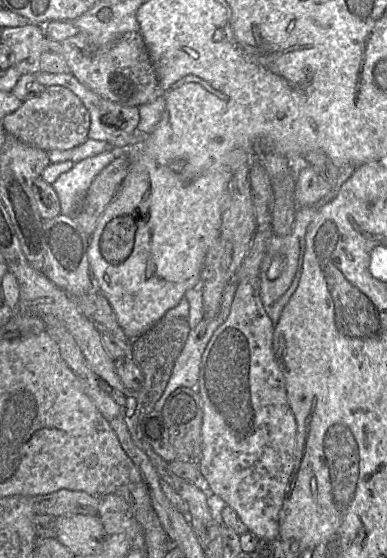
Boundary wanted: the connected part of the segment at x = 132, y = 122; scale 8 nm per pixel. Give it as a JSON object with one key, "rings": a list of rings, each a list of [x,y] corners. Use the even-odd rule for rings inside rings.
{"rings":[[[39,71],[36,80],[44,87],[59,85],[76,94],[90,113],[88,139],[109,142],[121,134],[136,131],[139,123],[139,107],[121,106],[107,100],[85,85],[71,72],[46,73]]]}

